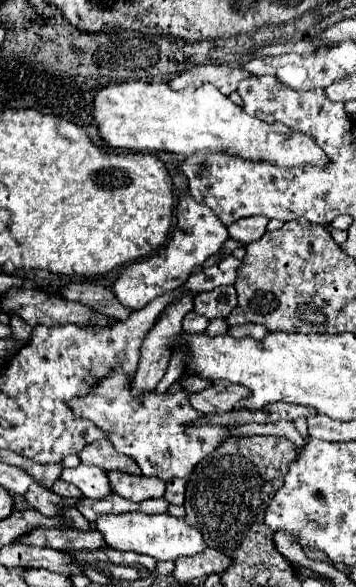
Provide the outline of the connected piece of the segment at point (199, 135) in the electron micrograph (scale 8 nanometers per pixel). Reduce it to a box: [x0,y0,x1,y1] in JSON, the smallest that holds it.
[93,83,327,167]

